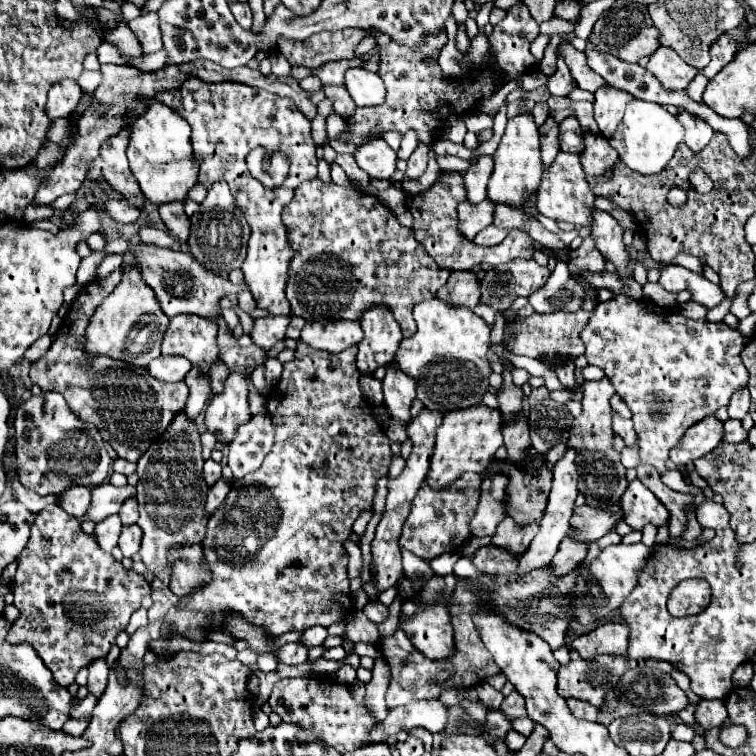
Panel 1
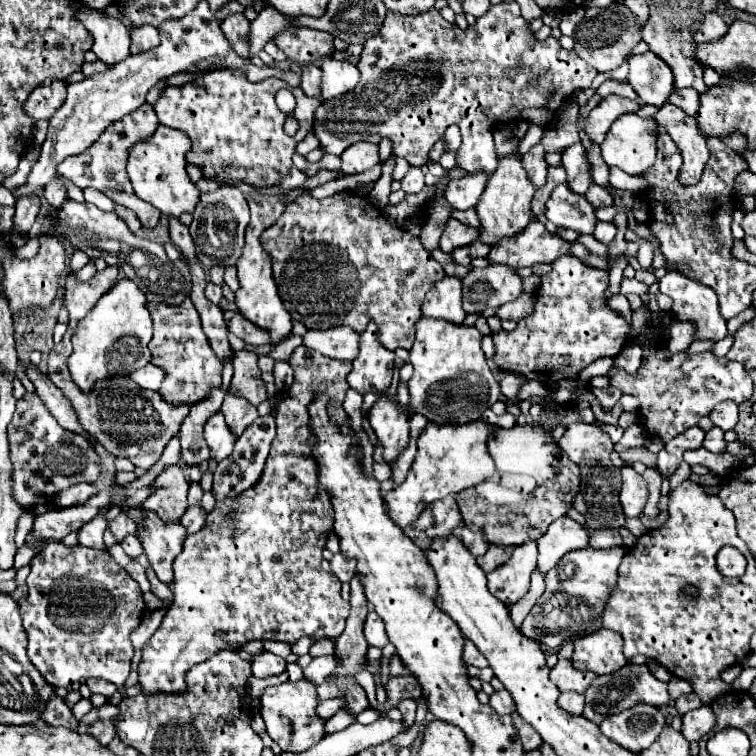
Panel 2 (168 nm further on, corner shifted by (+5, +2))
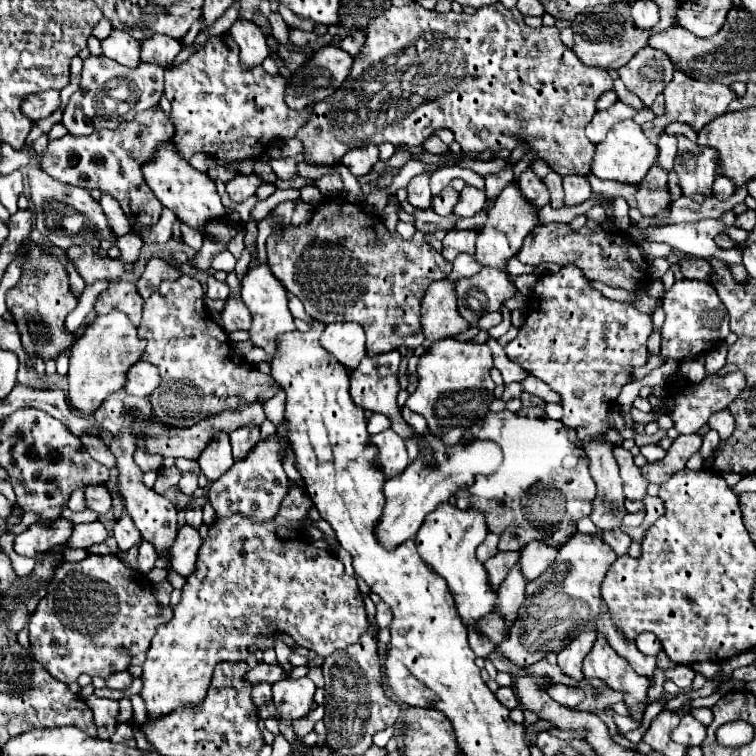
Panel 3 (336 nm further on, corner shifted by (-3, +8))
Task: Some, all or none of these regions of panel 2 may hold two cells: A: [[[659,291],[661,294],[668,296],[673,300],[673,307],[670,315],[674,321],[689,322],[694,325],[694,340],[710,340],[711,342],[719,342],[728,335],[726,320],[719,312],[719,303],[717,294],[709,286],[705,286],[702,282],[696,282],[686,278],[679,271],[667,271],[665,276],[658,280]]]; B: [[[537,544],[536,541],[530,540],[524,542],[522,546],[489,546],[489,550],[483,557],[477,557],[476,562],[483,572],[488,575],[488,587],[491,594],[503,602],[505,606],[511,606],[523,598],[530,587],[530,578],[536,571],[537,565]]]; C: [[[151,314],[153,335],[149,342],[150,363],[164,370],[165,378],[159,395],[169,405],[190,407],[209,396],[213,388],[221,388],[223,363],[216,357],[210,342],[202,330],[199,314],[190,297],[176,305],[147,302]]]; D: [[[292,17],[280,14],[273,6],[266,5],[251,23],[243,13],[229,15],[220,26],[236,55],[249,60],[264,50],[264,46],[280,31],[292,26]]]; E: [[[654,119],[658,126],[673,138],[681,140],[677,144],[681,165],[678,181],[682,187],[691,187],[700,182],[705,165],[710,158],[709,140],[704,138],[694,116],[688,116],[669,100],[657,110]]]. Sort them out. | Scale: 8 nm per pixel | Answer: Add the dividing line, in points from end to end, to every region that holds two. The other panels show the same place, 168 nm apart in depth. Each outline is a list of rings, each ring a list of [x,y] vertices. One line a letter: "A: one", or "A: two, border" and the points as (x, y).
A: one
B: two, border (514, 547), (508, 560), (487, 574)
C: one
D: two, border (250, 23), (247, 40), (248, 48), (252, 54)
E: one

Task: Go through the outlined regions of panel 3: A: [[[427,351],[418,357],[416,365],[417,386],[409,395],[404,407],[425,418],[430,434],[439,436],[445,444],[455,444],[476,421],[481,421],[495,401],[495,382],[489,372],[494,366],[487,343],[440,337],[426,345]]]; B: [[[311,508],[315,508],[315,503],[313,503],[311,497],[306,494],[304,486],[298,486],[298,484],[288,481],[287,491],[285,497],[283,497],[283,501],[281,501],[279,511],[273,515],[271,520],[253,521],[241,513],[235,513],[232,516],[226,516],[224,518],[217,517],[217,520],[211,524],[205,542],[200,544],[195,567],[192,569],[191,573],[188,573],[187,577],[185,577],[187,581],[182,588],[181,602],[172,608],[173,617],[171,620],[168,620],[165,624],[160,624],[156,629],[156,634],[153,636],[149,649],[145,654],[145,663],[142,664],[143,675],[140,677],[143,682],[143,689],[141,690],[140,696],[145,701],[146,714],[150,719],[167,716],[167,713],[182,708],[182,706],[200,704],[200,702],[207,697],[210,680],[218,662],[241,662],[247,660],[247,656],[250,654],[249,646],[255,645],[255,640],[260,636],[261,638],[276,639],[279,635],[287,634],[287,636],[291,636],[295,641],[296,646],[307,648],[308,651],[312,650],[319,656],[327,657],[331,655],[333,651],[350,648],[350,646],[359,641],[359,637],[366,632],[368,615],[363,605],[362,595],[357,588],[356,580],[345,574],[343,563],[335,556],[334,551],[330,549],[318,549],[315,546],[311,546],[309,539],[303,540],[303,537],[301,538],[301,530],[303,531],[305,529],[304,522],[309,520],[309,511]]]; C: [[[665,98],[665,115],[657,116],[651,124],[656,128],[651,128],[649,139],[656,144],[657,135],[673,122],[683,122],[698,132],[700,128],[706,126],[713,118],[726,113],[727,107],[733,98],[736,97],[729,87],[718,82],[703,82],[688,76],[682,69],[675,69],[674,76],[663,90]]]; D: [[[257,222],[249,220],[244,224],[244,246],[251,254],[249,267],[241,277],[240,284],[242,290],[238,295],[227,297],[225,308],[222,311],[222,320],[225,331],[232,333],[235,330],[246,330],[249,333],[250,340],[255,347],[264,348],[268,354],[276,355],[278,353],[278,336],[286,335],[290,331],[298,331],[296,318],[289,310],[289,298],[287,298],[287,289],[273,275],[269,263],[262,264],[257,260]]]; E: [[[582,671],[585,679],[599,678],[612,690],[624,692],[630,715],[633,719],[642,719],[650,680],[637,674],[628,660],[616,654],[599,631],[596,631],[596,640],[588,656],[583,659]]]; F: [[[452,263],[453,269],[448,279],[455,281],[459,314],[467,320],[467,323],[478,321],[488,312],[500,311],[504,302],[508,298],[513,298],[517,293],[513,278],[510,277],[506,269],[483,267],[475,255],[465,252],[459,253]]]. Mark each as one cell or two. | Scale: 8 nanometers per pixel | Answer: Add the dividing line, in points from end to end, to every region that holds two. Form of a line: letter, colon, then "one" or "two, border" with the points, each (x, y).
A: one
B: one
C: one
D: two, border (240, 294), (240, 298), (251, 316), (251, 324), (248, 331)
E: one
F: two, border (483, 267), (474, 275), (455, 281)

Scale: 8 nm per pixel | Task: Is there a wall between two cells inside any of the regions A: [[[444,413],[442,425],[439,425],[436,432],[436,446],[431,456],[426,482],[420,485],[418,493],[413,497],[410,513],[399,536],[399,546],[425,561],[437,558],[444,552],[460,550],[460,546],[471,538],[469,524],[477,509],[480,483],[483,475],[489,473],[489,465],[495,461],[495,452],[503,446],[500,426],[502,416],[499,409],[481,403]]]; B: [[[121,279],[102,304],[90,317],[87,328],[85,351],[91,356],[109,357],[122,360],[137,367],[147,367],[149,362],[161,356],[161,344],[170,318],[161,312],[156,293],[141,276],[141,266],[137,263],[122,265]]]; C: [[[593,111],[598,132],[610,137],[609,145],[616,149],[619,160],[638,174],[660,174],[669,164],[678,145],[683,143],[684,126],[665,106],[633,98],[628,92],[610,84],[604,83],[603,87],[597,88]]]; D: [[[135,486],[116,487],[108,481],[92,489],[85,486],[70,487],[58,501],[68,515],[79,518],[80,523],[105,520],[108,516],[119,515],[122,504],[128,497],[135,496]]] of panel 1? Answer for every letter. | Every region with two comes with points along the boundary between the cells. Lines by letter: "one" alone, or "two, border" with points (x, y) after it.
A: two, border (482, 475), (464, 471), (441, 489), (429, 486), (426, 482)
B: one
C: two, border (633, 98), (624, 108), (623, 116), (611, 137)
D: two, border (91, 489), (90, 503), (79, 518)

